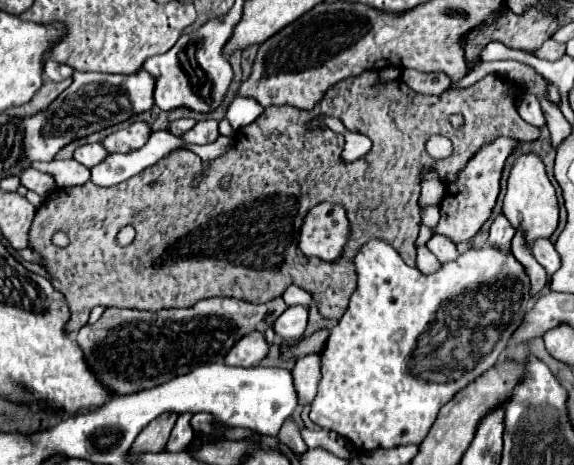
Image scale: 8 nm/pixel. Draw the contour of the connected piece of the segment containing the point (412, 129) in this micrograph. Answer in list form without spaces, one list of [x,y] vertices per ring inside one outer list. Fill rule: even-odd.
[[[370,70],[362,76],[342,80],[342,84],[330,88],[318,108],[310,112],[298,110],[294,106],[266,108],[266,112],[256,122],[238,130],[238,144],[212,162],[208,178],[196,188],[192,186],[192,180],[200,174],[202,162],[200,156],[190,150],[172,150],[166,158],[118,186],[100,188],[88,182],[76,188],[60,188],[58,198],[46,200],[46,204],[36,212],[30,230],[30,248],[42,254],[54,288],[66,296],[72,312],[66,326],[70,336],[88,322],[88,314],[94,306],[136,310],[192,308],[196,302],[214,296],[232,296],[252,304],[264,304],[282,296],[290,284],[312,292],[324,318],[340,320],[348,308],[352,292],[356,290],[356,268],[352,260],[360,246],[372,238],[382,238],[394,246],[394,250],[408,266],[416,264],[414,242],[420,228],[418,196],[422,172],[434,168],[442,182],[454,182],[468,160],[472,160],[474,154],[492,140],[508,136],[520,142],[534,142],[540,138],[540,130],[526,124],[518,116],[516,98],[520,94],[522,88],[512,80],[502,76],[486,76],[482,82],[466,90],[446,90],[438,96],[424,96],[408,88],[400,78],[380,82],[380,72]],[[450,114],[460,114],[464,118],[464,126],[454,128],[448,120]],[[318,116],[336,116],[348,130],[366,134],[372,140],[372,150],[354,164],[344,164],[340,160],[340,152],[344,148],[342,134],[334,134],[324,124],[316,130],[308,130],[308,122]],[[434,134],[450,138],[454,146],[452,158],[434,160],[426,152],[426,140]],[[226,174],[232,174],[232,184],[224,192],[220,190],[218,182]],[[324,200],[342,204],[346,208],[346,216],[350,220],[350,238],[356,242],[356,248],[346,248],[338,264],[326,264],[324,260],[306,260],[306,256],[298,256],[296,234],[302,226],[302,216],[306,216],[314,204]],[[126,224],[136,228],[136,238],[128,246],[120,246],[114,238]],[[58,230],[66,232],[70,238],[66,248],[58,248],[50,240]]]

